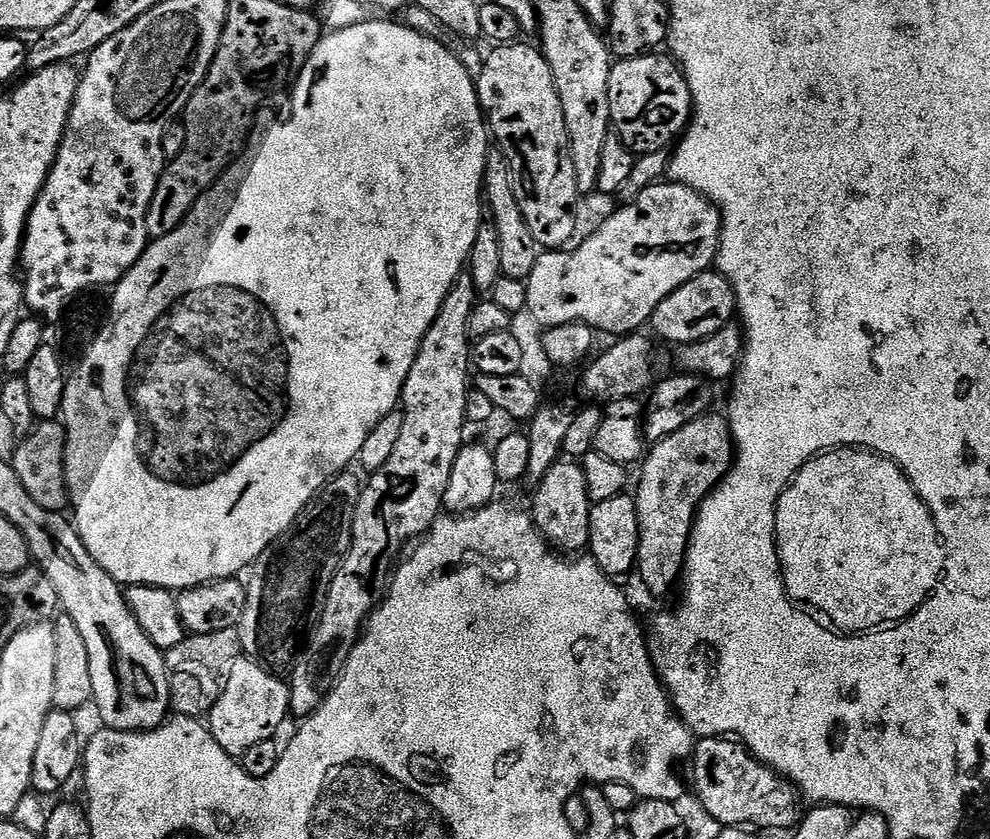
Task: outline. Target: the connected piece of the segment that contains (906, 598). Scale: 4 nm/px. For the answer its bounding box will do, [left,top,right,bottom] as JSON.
[776,448,950,636]

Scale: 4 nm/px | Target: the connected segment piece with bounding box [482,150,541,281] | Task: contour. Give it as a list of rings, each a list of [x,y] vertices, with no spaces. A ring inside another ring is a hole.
[[[492,150],[488,153],[482,196],[486,201],[487,215],[492,218],[493,224],[498,230],[500,275],[527,281],[528,275],[534,270],[534,262],[540,256],[541,249],[534,242],[534,234],[530,234],[530,226],[526,226],[526,218],[522,218],[522,210],[518,206],[518,198],[514,194],[509,161],[499,150]]]

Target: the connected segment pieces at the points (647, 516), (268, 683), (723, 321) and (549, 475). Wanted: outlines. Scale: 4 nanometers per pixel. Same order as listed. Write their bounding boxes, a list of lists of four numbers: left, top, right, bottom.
[[634,414,734,596],[206,654,290,758],[650,270,736,346],[530,458,592,554]]

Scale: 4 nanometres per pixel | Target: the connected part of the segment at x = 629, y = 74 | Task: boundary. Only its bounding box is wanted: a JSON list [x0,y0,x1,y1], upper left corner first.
[610,55,692,154]

